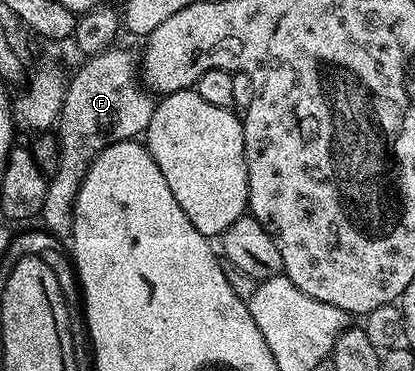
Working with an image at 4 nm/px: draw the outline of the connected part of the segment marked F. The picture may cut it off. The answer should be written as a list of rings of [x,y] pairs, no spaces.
[[[113,47],[96,53],[83,63],[85,65],[76,74],[71,74],[68,89],[64,92],[64,106],[60,108],[58,118],[59,161],[48,177],[46,203],[42,203],[42,211],[39,215],[39,220],[44,221],[45,227],[56,237],[67,238],[72,232],[74,203],[86,179],[86,171],[92,165],[92,159],[108,145],[119,141],[131,141],[147,134],[152,112],[156,109],[153,94],[144,88],[138,76],[137,54],[132,54],[128,49]]]

